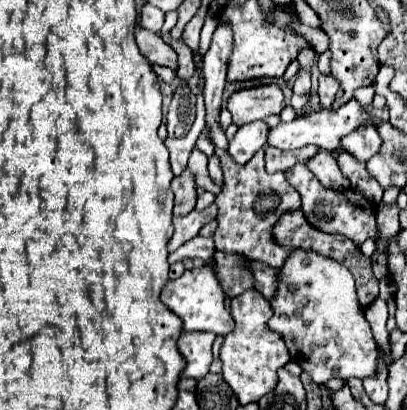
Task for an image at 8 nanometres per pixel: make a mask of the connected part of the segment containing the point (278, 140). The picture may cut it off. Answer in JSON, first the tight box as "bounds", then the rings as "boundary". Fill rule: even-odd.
{"bounds":[269,99,373,153],"boundary":[[[351,99],[345,105],[341,105],[337,111],[321,109],[317,113],[295,117],[291,123],[279,123],[277,127],[269,131],[269,145],[289,151],[289,149],[299,149],[311,143],[327,153],[337,153],[341,147],[341,137],[349,135],[351,131],[357,131],[359,127],[367,127],[367,125],[373,125],[373,115],[359,101]]]}

